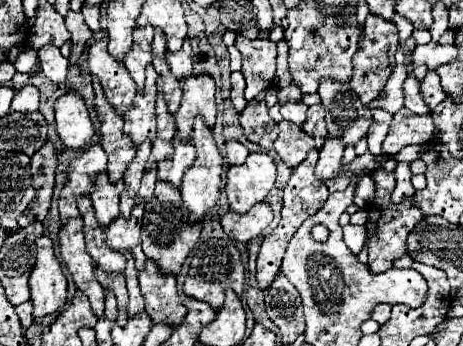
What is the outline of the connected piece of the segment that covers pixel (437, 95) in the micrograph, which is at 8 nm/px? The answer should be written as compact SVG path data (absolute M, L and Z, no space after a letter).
M435 70L427 72L425 80L421 82L421 92L423 92L423 98L429 104L429 108L435 108L439 102L443 102L447 98L445 90L441 90L441 84L439 84L439 78L437 78Z

